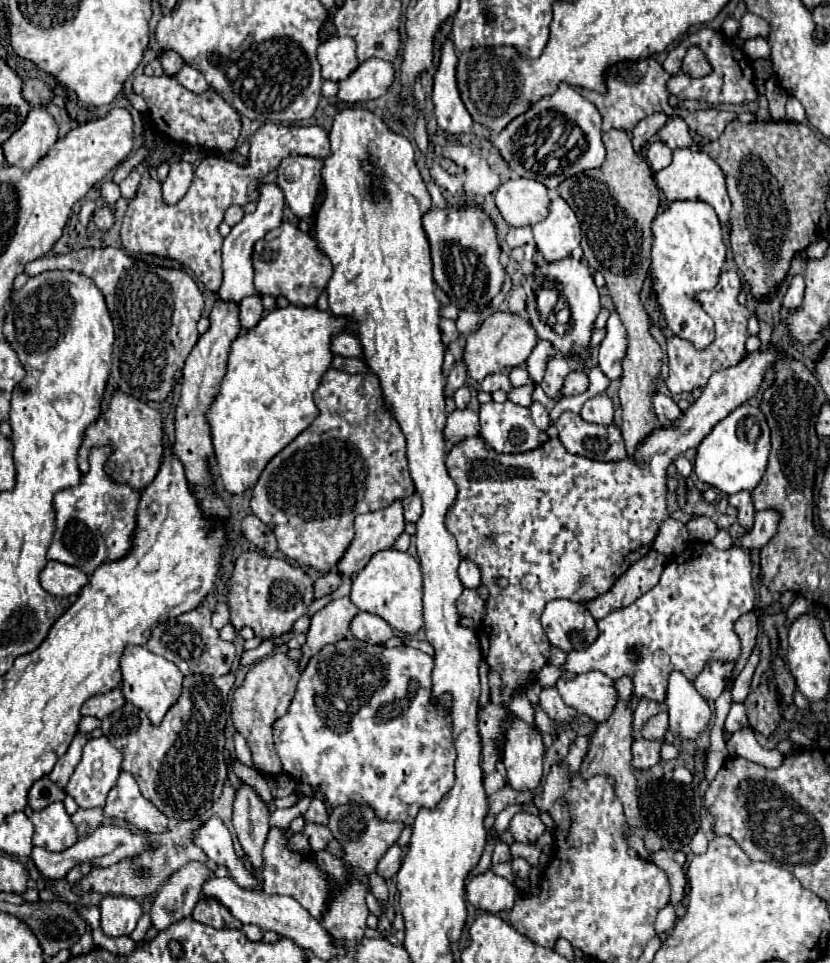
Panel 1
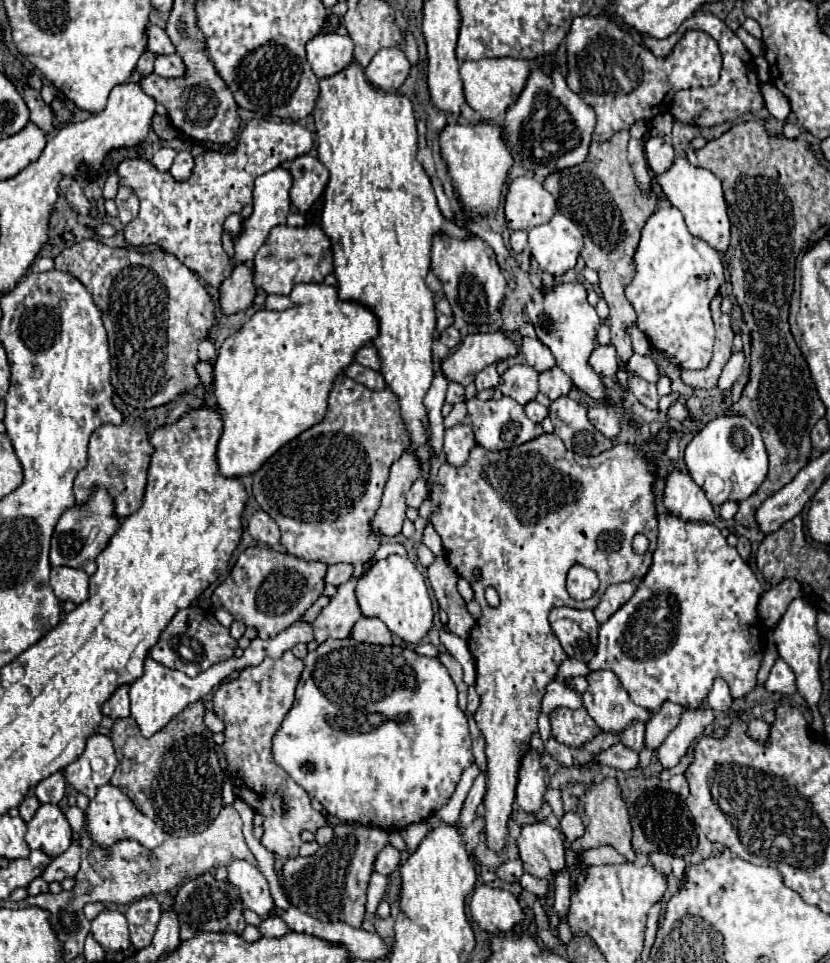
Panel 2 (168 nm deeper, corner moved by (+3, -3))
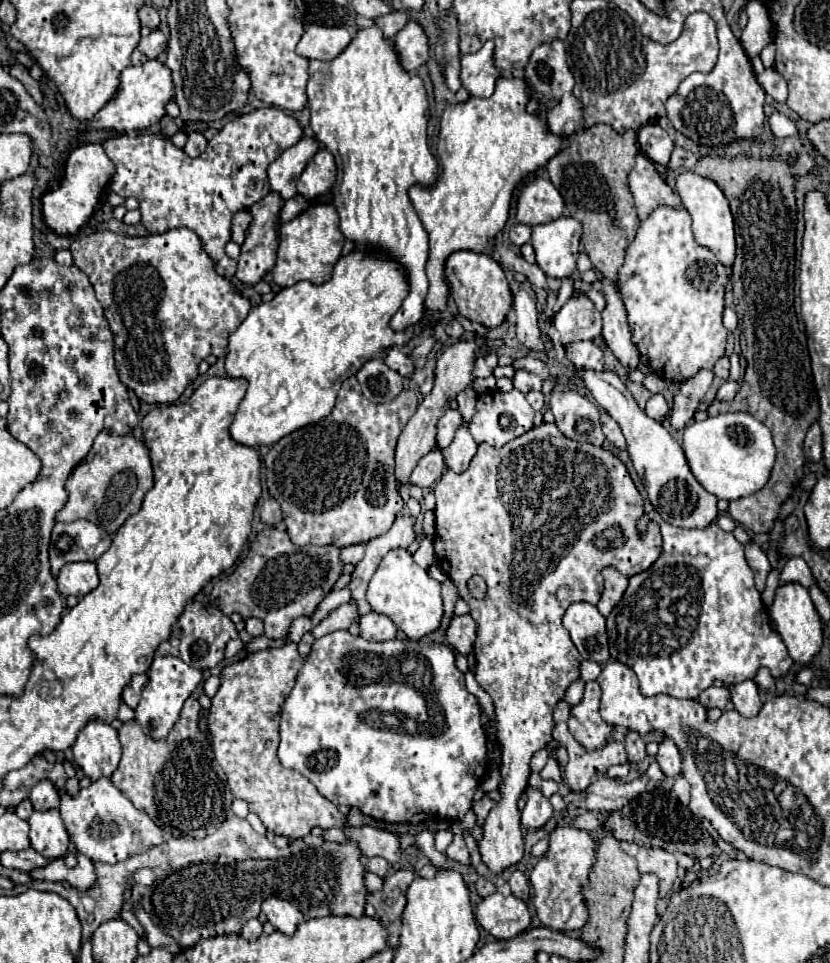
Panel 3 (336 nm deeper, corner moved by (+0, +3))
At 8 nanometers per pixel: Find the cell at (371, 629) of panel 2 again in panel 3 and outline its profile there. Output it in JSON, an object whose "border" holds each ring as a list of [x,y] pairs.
{"border":[[[369,612],[365,616],[361,616],[359,620],[359,636],[365,640],[375,640],[375,642],[383,642],[383,640],[391,640],[397,634],[397,626],[383,614],[379,612]]]}

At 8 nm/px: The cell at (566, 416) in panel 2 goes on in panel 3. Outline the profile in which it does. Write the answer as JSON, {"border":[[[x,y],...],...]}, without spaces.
{"border":[[[553,390],[549,408],[555,416],[555,424],[567,438],[603,446],[605,436],[599,424],[599,410],[589,398],[573,390]]]}

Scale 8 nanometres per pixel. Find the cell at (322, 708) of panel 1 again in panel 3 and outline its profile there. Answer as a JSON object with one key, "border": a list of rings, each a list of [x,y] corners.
{"border":[[[335,630],[319,640],[313,642],[309,656],[305,658],[303,668],[299,670],[297,684],[291,690],[289,698],[283,704],[281,710],[281,744],[279,744],[279,760],[285,768],[293,768],[307,776],[317,790],[331,800],[333,804],[345,804],[351,808],[359,808],[363,814],[373,816],[375,820],[385,822],[397,822],[397,824],[419,824],[419,822],[431,822],[431,820],[461,820],[469,810],[477,816],[477,826],[483,826],[487,814],[497,804],[489,796],[483,796],[481,800],[475,800],[473,794],[479,788],[479,778],[485,774],[487,766],[487,738],[485,730],[481,726],[481,706],[477,698],[465,688],[463,672],[455,666],[455,652],[447,644],[425,644],[415,640],[387,640],[387,642],[367,642],[361,636],[351,636],[347,630]]]}

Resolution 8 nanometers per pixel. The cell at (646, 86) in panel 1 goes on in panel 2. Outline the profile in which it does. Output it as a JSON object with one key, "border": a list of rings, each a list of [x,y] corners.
{"border":[[[606,16],[576,18],[566,36],[566,48],[566,82],[572,92],[580,92],[582,100],[594,108],[598,118],[592,136],[594,142],[606,142],[614,132],[630,128],[636,120],[652,120],[665,113],[672,104],[670,90],[716,84],[722,68],[718,44],[706,32],[690,30],[674,46],[670,58],[654,58],[628,30]]]}

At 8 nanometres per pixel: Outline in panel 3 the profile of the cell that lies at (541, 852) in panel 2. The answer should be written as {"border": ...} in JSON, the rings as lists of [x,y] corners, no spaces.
{"border":[[[573,826],[555,828],[551,832],[551,844],[547,854],[535,864],[529,880],[533,886],[533,900],[537,908],[537,916],[543,926],[575,934],[587,924],[589,910],[587,900],[583,898],[583,890],[589,884],[589,870],[597,860],[597,840],[585,832],[577,830]]]}

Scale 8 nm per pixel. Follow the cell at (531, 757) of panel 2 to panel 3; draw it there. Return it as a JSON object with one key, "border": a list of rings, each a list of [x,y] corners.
{"border":[[[527,788],[527,804],[521,812],[521,824],[525,828],[545,828],[545,824],[551,820],[553,816],[553,806],[549,804],[549,800],[535,788]]]}

